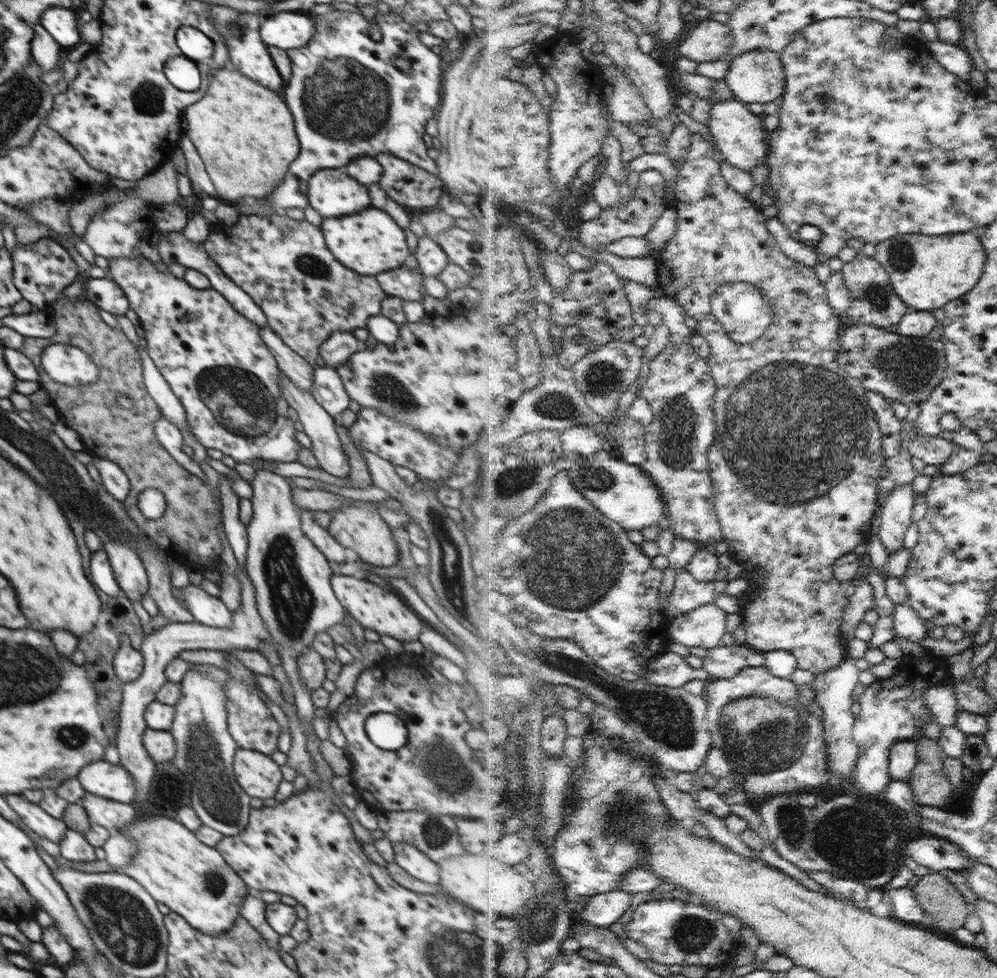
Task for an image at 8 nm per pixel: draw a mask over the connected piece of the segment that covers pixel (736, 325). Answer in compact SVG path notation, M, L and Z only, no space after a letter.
M747 282L725 284L713 296L712 304L718 320L726 327L732 340L740 344L756 342L770 330L775 321L775 310L770 297L756 284Z

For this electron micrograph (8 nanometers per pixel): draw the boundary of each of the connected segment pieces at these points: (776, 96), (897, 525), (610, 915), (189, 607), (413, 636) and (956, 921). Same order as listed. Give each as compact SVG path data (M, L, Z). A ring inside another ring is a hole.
M758 49L738 55L732 63L726 79L729 87L738 100L744 103L767 104L780 102L787 95L787 68L783 61L783 53L772 49Z
M912 484L899 486L882 504L883 523L879 536L891 556L904 548L906 532L910 530L914 522L912 518L914 518L914 508L916 508L916 495L918 494Z
M616 889L590 897L584 901L581 918L598 925L609 927L616 924L632 908L633 893Z
M190 584L190 586L172 590L181 605L181 609L192 614L197 623L205 626L226 628L232 625L233 612L219 600L210 596L202 588Z
M360 575L332 576L331 588L336 599L342 604L346 612L349 612L356 622L364 629L372 630L378 635L386 635L400 642L409 643L419 640L423 630L424 621L407 604L404 604L398 596L386 588L363 579Z
M929 872L914 886L915 895L927 910L931 924L946 932L966 923L966 899L943 872Z

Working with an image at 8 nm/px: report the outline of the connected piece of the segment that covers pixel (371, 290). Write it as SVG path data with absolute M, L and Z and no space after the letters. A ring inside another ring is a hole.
M274 212L268 216L260 215L240 215L240 218L236 224L224 228L222 232L214 232L208 235L208 238L203 242L205 249L208 251L210 258L214 264L224 273L232 282L235 282L245 293L248 293L253 301L263 310L266 315L267 324L269 327L289 346L292 347L294 352L298 353L298 356L302 356L308 364L312 367L317 367L317 360L319 357L320 345L337 330L353 331L355 328L367 328L367 320L371 316L376 316L381 311L382 301L387 297L387 292L378 284L377 278L374 276L360 276L352 270L348 270L346 266L342 266L334 256L332 252L326 248L324 244L324 236L322 236L322 230L318 226L312 226L310 222L306 220L298 221L289 218L283 213Z

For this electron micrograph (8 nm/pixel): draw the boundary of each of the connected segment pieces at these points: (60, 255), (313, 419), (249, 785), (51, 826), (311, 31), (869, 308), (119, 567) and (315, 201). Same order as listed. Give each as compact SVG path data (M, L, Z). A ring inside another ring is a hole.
M45 237L28 244L19 240L11 252L11 259L13 283L24 300L28 300L37 310L43 310L44 306L65 298L65 288L70 286L81 273L68 251L57 243L54 237Z
M280 372L281 392L289 406L298 413L298 420L303 424L304 432L310 437L311 451L319 462L319 468L334 476L347 477L350 474L349 458L341 445L341 440L336 432L333 416L321 405L308 391L298 388L284 373Z
M238 748L233 769L238 784L251 798L272 798L283 781L281 767L267 754Z
M4 794L5 801L18 813L30 830L48 838L54 843L60 843L65 837L67 826L63 819L50 816L39 804L26 802L25 798L20 798L19 794Z
M280 12L264 20L260 36L266 44L290 51L306 46L316 34L316 24L308 16Z
M861 251L853 261L845 264L843 271L854 297L851 311L847 315L854 324L868 323L878 328L896 329L902 319L912 311L912 307L896 292L891 274L877 256L868 256Z
M112 539L103 545L103 549L107 552L116 583L124 597L132 603L141 603L142 597L149 591L149 580L138 552Z
M344 167L316 172L310 178L308 200L309 205L324 218L354 214L370 206L368 190L350 178Z

